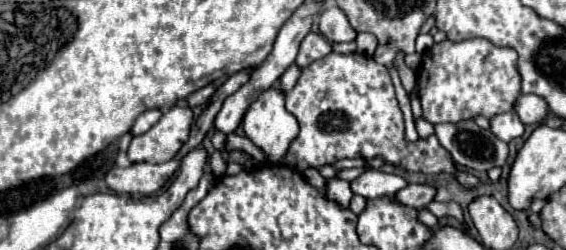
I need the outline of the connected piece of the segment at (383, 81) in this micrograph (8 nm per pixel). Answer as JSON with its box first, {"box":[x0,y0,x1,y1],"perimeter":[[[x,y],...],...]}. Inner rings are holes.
{"box":[286,53,456,173],"perimeter":[[[330,53],[314,63],[310,63],[306,69],[302,69],[298,83],[292,91],[286,93],[286,109],[298,119],[300,123],[300,135],[292,141],[286,165],[294,171],[306,171],[308,167],[324,167],[334,165],[340,159],[346,157],[362,157],[362,159],[374,159],[378,155],[384,157],[386,163],[400,165],[406,171],[422,171],[426,167],[426,173],[454,173],[456,167],[452,165],[450,153],[438,143],[436,135],[430,135],[426,143],[406,143],[404,141],[404,119],[396,101],[392,77],[388,69],[380,63],[376,63],[372,57],[352,53],[352,55],[336,55]]]}

